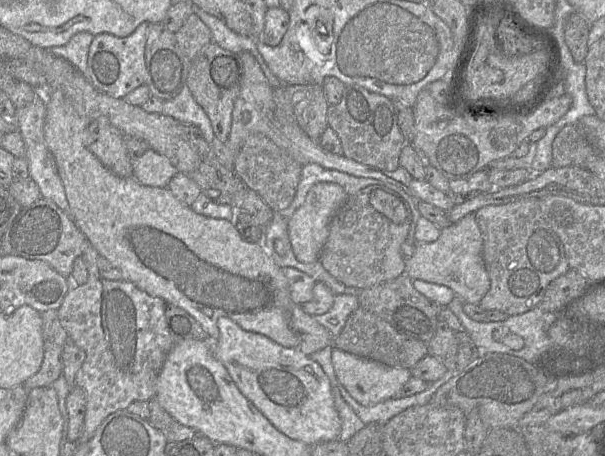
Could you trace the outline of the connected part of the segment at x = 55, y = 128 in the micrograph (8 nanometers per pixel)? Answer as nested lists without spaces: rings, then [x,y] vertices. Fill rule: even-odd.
[[[51,89],[46,94],[46,117],[44,123],[44,138],[57,165],[59,176],[65,188],[66,197],[72,211],[73,221],[77,228],[85,235],[93,248],[101,257],[107,259],[114,267],[118,268],[125,281],[135,285],[152,297],[163,299],[167,304],[177,306],[191,315],[213,339],[219,338],[217,321],[220,317],[227,317],[234,321],[243,330],[261,334],[284,348],[299,348],[300,339],[291,330],[289,322],[294,306],[290,296],[289,285],[286,277],[272,258],[269,257],[262,244],[251,244],[244,241],[234,223],[225,219],[206,217],[194,212],[190,206],[178,201],[171,191],[166,188],[150,187],[141,184],[134,176],[119,177],[107,169],[101,161],[86,147],[86,129],[92,119],[79,115],[66,99],[60,89]]]

